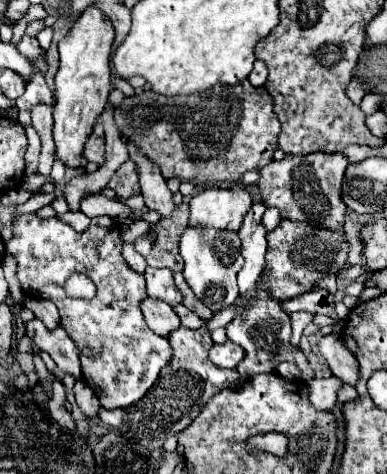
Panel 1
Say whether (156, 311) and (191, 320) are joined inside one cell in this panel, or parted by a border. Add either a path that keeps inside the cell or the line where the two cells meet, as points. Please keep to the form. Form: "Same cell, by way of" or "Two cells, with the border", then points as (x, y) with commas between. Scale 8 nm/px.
Two cells, with the border (174, 308), (174, 311), (178, 314), (178, 317), (180, 318), (181, 326)

